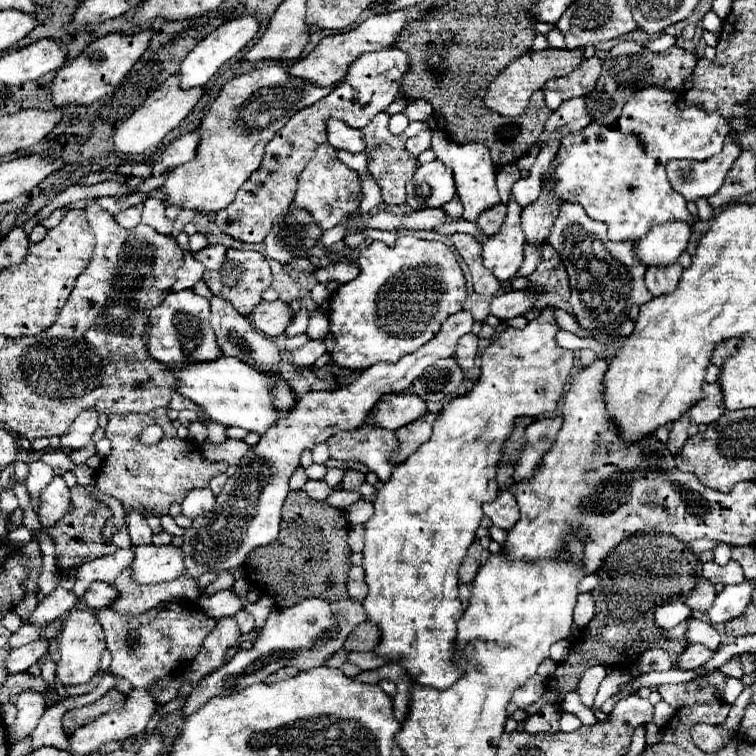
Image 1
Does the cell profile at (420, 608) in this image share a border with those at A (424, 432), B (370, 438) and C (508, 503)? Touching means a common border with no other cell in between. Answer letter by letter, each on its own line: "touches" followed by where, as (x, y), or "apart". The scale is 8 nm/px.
A: touches (421, 443)
B: touches (390, 473)
C: touches (488, 501)

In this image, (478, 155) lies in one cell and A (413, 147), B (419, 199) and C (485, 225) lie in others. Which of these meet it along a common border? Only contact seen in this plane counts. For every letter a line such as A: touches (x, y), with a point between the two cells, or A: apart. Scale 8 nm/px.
A: touches (431, 139)
B: touches (451, 170)
C: touches (485, 209)

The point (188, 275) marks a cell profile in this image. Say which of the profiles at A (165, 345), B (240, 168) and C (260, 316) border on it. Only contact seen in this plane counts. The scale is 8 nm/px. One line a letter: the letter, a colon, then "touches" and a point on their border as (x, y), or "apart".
A: touches (182, 290)
B: apart
C: apart

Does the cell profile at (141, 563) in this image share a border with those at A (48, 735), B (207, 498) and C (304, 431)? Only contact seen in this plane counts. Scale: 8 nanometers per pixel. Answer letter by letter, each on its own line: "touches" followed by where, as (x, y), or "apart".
A: apart
B: apart
C: touches (183, 560)

